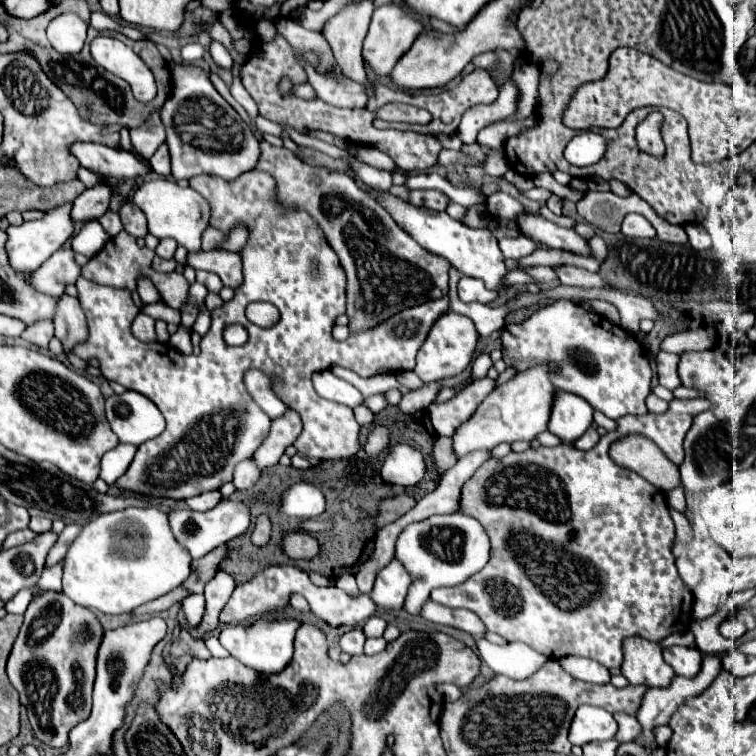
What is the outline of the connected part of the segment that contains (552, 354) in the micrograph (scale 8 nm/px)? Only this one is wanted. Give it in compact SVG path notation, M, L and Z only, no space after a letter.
M563 299L547 309L541 309L539 313L531 315L521 325L505 327L501 337L503 337L503 359L509 367L515 367L517 371L525 371L537 363L555 361L561 365L561 371L551 375L551 381L559 389L583 397L593 409L601 411L609 419L617 421L625 415L645 415L647 413L645 399L651 393L651 367L649 367L643 345L631 333L621 329L619 325L613 325L607 319L603 319L595 313L583 311L575 303Z

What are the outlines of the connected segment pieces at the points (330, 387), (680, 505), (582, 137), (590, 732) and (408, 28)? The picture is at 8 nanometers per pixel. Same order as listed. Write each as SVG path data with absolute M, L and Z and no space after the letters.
M319 371L313 375L313 385L317 395L341 405L347 405L351 409L355 409L359 405L359 401L363 401L363 395L357 387L353 387L351 383L335 377L331 371Z
M683 487L673 489L673 491L667 495L667 499L669 499L669 505L671 505L673 509L685 513L685 491L683 491Z
M583 131L573 137L565 149L565 159L573 165L593 165L603 157L607 141L593 131Z
M581 705L569 729L569 741L571 745L607 741L615 737L617 730L618 724L609 711L593 705Z
M387 3L375 9L373 13L371 27L363 43L363 59L371 65L371 69L377 75L387 75L391 73L395 63L401 59L401 55L407 53L407 49L411 49L413 41L419 37L421 31L423 31L423 25L413 17L413 13L407 7L397 5L397 3Z

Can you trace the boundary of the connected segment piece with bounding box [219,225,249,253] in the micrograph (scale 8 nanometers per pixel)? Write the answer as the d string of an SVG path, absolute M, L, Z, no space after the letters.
M235 227L233 229L233 233L219 245L219 249L223 249L223 251L239 251L245 243L247 243L247 237L249 237L249 233L247 233L247 229L245 227Z

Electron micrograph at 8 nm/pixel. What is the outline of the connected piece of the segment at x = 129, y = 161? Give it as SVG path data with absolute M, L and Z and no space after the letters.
M75 143L69 151L75 155L75 159L81 161L81 167L93 169L101 175L133 179L151 173L145 161L139 161L123 149L113 149L99 143Z

